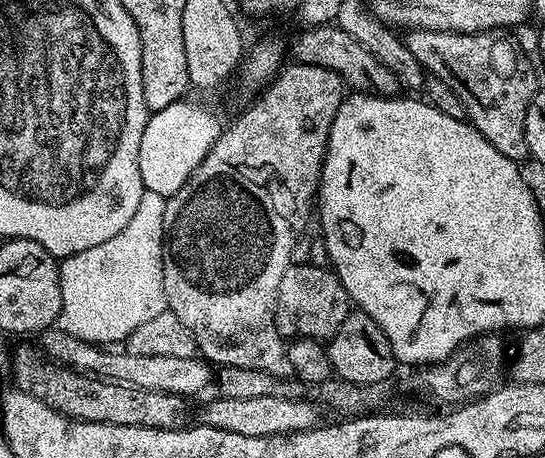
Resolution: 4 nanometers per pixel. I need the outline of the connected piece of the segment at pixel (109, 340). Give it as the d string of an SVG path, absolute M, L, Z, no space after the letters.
M143 191L140 206L136 206L136 214L132 214L132 222L128 222L128 226L124 226L124 230L120 230L116 238L108 238L108 242L100 242L100 246L92 246L92 250L67 256L59 263L62 309L58 315L57 327L89 344L114 346L117 345L114 344L117 340L129 341L131 334L144 326L144 322L149 322L156 318L156 314L167 311L162 269L166 201L165 196Z

